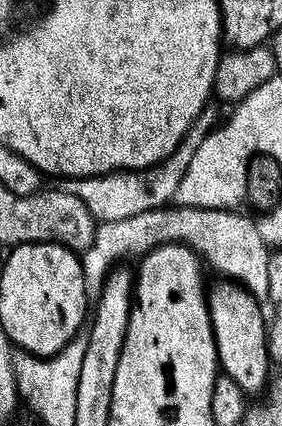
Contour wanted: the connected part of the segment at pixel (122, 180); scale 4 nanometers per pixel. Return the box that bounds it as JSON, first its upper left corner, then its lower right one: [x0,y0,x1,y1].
[68,102,220,222]

